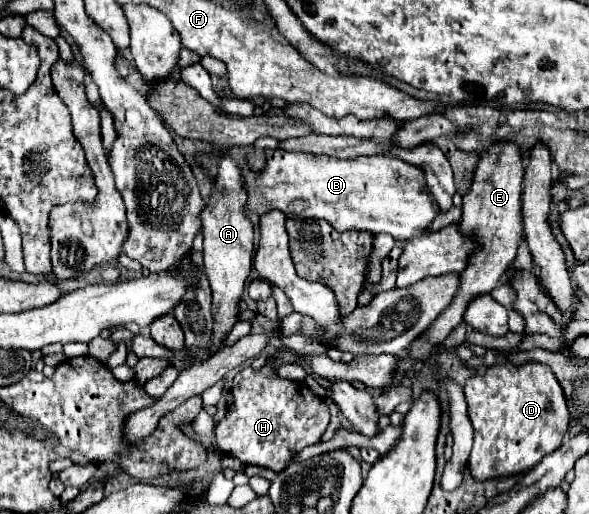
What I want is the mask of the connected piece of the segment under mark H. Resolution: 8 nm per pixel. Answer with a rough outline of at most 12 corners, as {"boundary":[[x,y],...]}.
{"boundary":[[274,368],[240,370],[224,454],[280,472],[328,428],[326,400]]}

